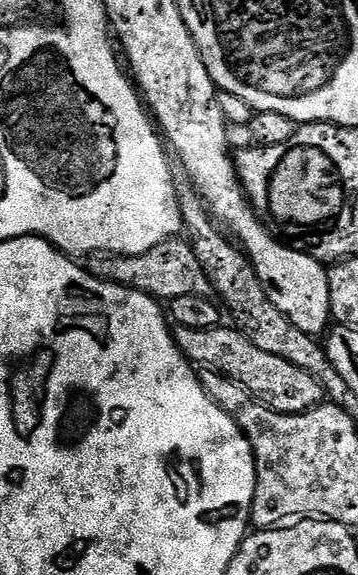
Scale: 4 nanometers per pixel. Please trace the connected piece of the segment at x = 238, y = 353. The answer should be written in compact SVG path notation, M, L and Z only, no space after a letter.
M180 325L173 330L174 341L195 366L216 367L218 372L245 387L255 401L275 409L277 413L303 413L323 404L322 384L308 375L308 371L300 371L296 363L288 363L288 359L280 359L280 355L271 355L256 347L256 343L252 343L237 328L226 328L189 329Z

